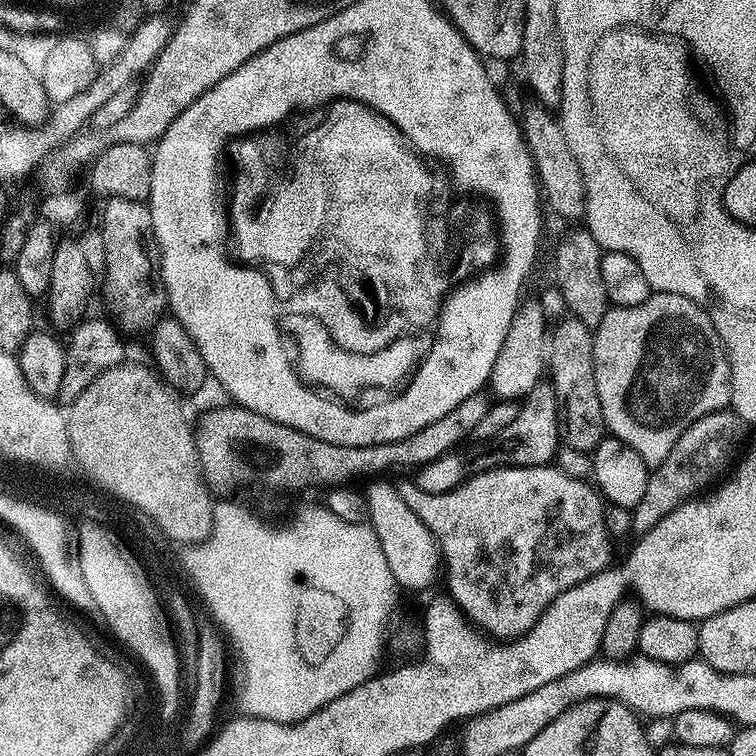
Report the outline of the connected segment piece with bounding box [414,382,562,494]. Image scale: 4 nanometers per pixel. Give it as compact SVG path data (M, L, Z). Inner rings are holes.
M541 382L521 405L518 418L514 418L514 422L510 422L510 426L506 426L506 430L502 430L499 436L493 436L484 443L469 443L463 450L447 452L442 454L442 458L434 458L434 462L426 462L426 466L415 469L414 482L426 494L446 494L446 490L454 490L469 476L477 476L490 468L551 465L561 444L562 421L559 402L552 384Z

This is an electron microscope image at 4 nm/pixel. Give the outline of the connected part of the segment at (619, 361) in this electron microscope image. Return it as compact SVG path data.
M653 292L646 298L646 302L638 302L638 306L626 306L625 308L609 307L608 313L602 318L602 322L595 325L593 338L593 368L597 378L597 392L601 398L602 414L607 431L615 439L620 440L633 448L644 459L644 463L655 466L662 463L674 444L681 438L683 432L698 421L703 415L727 409L732 402L732 371L728 365L728 351L724 349L722 338L718 338L718 330L714 330L714 322L703 312L690 298L682 298L682 294L670 294L669 292Z

